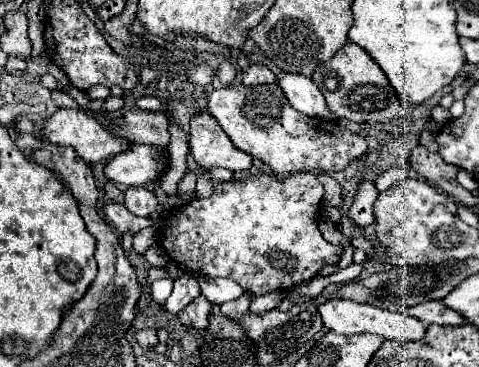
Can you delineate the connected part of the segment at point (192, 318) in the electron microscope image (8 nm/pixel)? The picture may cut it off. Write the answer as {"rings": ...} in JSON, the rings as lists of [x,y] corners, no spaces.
{"rings":[[[201,295],[199,299],[195,299],[187,307],[183,307],[183,311],[177,313],[177,319],[187,329],[205,329],[209,311],[211,311],[211,303]]]}

